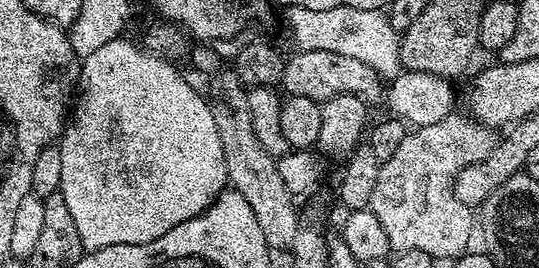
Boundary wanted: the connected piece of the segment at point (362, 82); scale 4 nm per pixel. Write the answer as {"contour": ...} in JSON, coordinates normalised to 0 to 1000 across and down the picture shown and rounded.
{"contour":[[[579,183],[577,190],[544,194],[545,209],[532,216],[525,243],[525,287],[519,313],[521,336],[532,358],[579,362],[579,377],[588,384],[607,384],[616,362],[625,354],[659,354],[677,369],[681,388],[694,392],[694,381],[707,373],[712,354],[712,299],[699,280],[675,228],[660,228],[660,213],[638,213],[633,198],[609,198],[601,183]]]}

